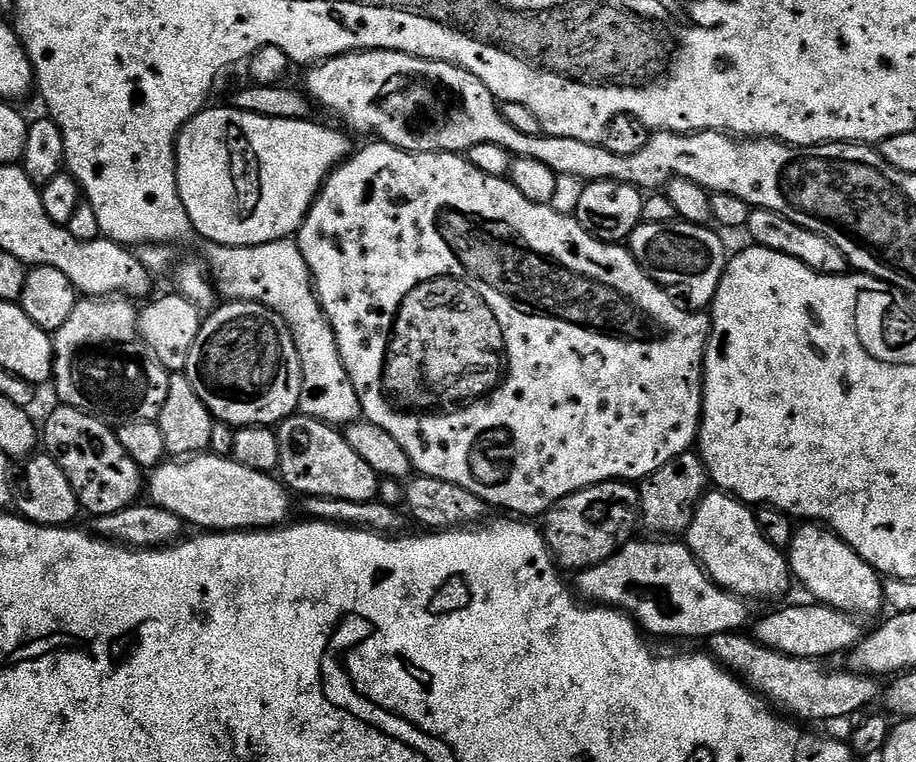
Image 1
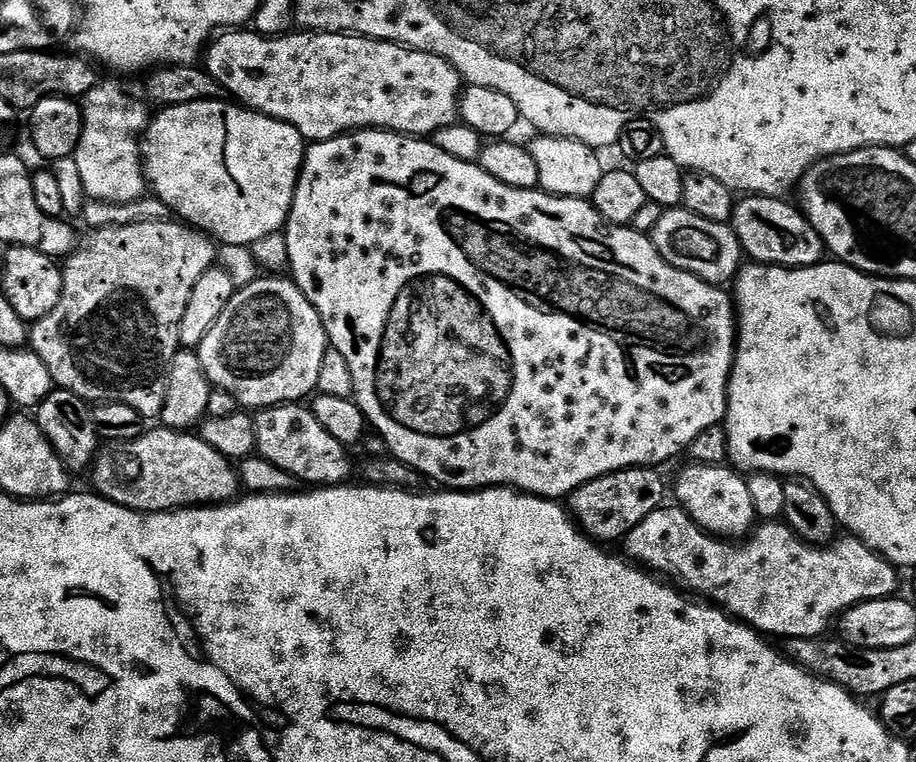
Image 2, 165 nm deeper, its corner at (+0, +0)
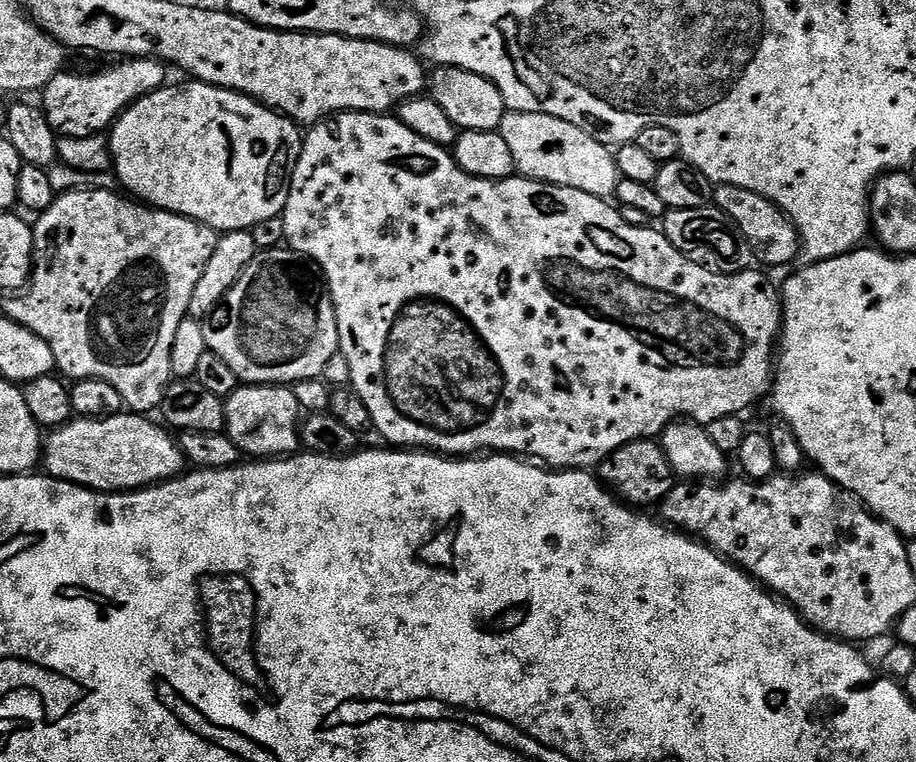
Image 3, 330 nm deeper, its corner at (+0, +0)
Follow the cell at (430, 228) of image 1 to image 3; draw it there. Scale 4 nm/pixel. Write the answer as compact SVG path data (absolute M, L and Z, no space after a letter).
M338 112L335 116L319 120L307 129L300 146L300 156L292 165L288 182L288 197L282 213L284 220L284 236L287 247L293 252L300 252L313 260L323 275L328 295L332 297L332 305L336 311L338 322L339 353L344 355L350 366L351 388L358 398L366 402L366 410L370 410L372 428L385 436L389 445L400 450L427 450L453 458L472 458L477 454L515 454L520 458L531 458L552 470L592 470L604 461L614 450L626 446L635 440L656 440L663 436L669 424L675 424L681 418L707 426L714 418L740 416L755 400L769 395L774 379L774 349L782 332L782 296L776 288L757 270L735 272L733 276L724 276L721 272L711 272L686 258L667 238L663 231L655 227L639 228L630 226L630 222L622 222L619 211L611 208L607 199L600 199L594 194L583 193L582 190L564 188L561 185L547 184L538 180L525 179L517 174L508 180L483 180L466 174L458 167L453 153L440 148L434 142L426 142L414 130L410 130L402 121L392 114L378 112Z

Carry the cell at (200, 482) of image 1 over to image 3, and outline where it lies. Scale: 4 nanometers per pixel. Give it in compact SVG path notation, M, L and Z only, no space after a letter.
M121 414L105 420L73 418L47 433L42 453L43 471L55 480L65 480L96 492L134 492L165 480L175 480L185 471L186 461L177 437L167 427L157 424L144 414Z

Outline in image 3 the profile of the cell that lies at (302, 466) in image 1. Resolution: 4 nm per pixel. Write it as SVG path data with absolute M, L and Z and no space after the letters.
M244 384L224 400L224 431L248 458L283 458L299 453L302 409L295 391L279 384Z

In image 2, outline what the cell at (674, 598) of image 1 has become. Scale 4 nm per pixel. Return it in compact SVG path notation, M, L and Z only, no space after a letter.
M668 507L654 510L628 532L622 541L623 555L639 567L671 582L681 592L723 608L729 616L750 625L765 637L820 638L831 624L833 627L839 621L846 609L897 595L897 569L854 535L841 535L834 546L817 546L808 544L784 522L764 522L739 543L729 542L704 532L686 508Z

